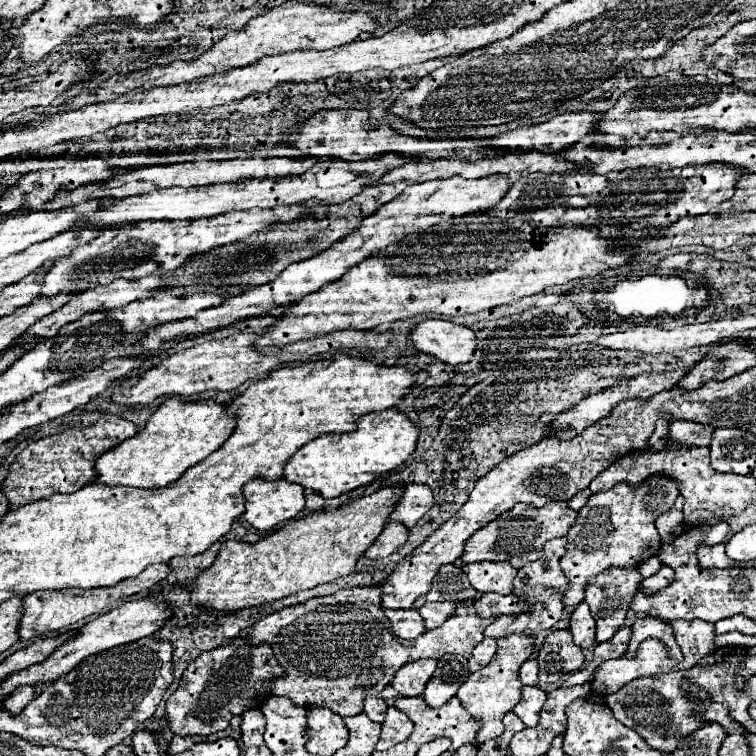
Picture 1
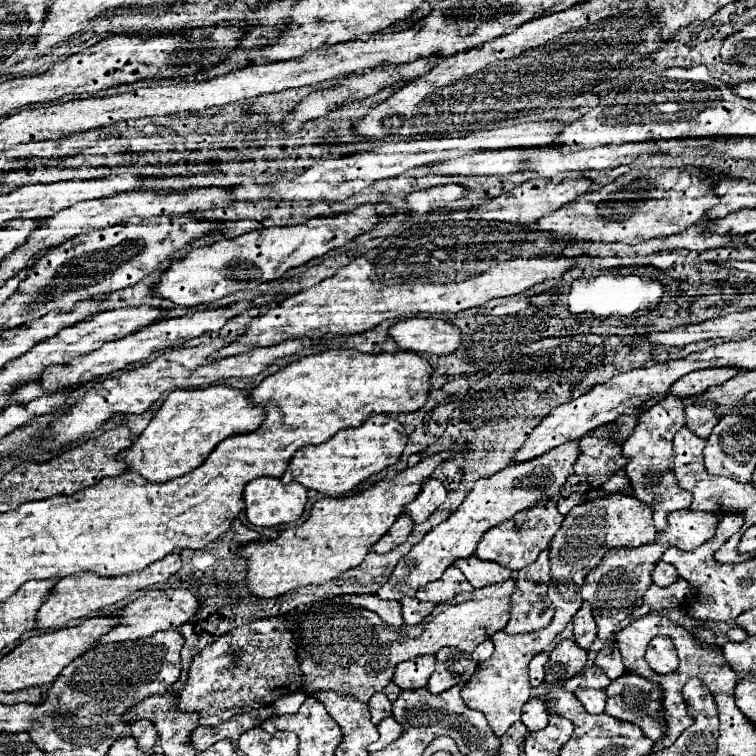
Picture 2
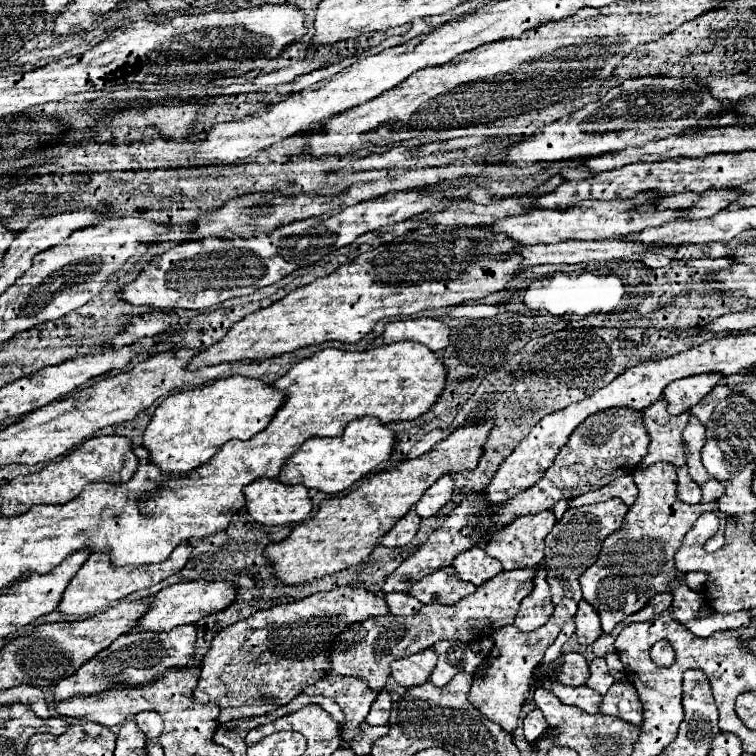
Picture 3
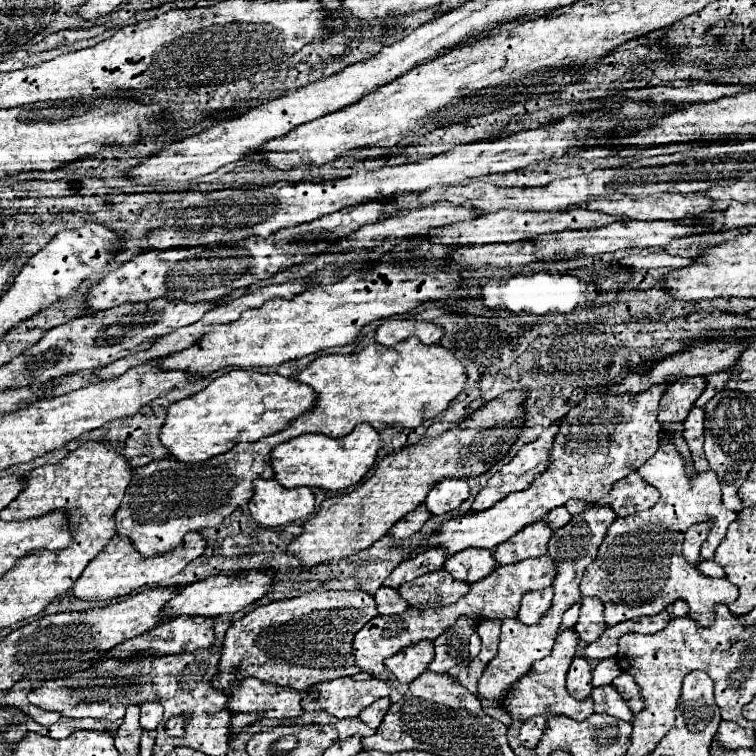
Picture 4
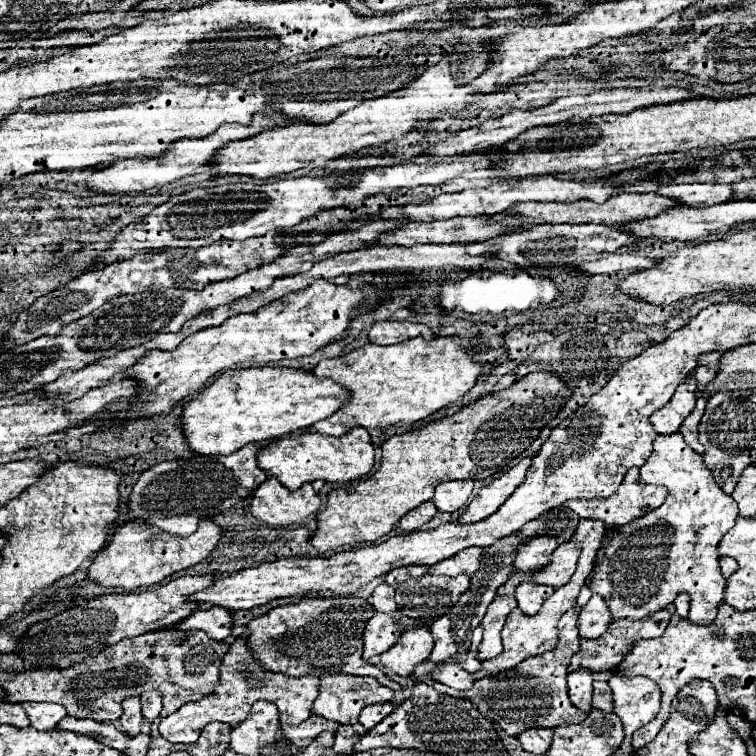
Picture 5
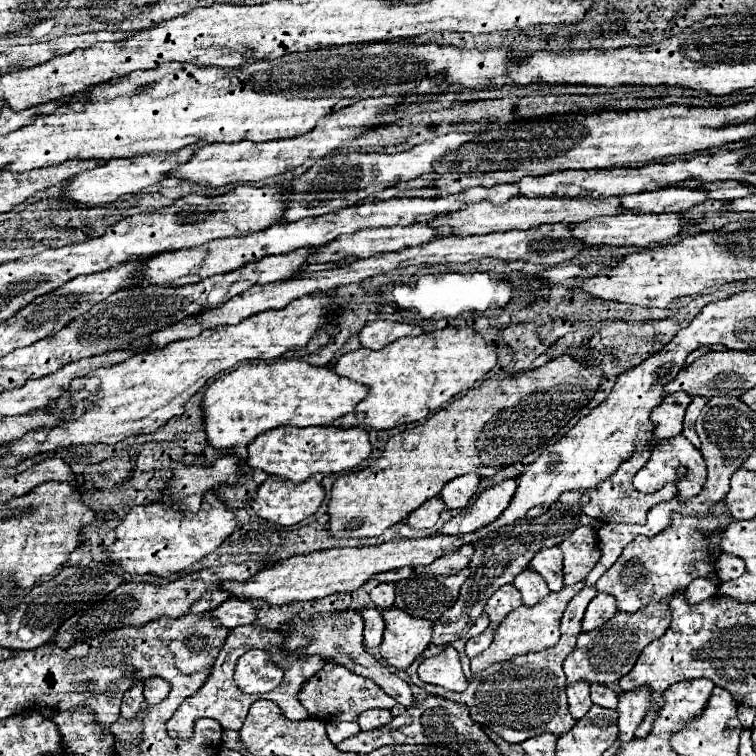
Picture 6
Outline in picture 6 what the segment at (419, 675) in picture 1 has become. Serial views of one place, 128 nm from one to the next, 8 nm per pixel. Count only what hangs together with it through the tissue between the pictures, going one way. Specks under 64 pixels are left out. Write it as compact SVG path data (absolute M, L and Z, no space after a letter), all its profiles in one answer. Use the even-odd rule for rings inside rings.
M384 608L382 618L386 628L380 652L390 666L406 670L430 644L432 622L408 616L408 612L400 612L398 608Z

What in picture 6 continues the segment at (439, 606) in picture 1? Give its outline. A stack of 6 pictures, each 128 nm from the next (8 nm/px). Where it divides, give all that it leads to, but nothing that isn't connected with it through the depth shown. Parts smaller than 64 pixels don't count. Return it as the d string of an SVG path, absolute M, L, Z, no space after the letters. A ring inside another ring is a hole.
M378 584L370 592L370 600L372 600L374 608L378 608L378 610L390 608L394 604L394 584Z

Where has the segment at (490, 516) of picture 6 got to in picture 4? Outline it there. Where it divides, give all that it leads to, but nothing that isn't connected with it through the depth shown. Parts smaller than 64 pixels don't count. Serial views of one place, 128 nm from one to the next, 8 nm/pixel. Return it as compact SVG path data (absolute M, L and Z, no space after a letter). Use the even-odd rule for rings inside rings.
M554 422L552 426L548 426L548 428L540 434L538 440L526 444L526 446L512 458L510 464L506 464L498 474L494 474L494 476L488 480L488 484L476 494L476 498L474 498L474 502L472 502L472 512L488 510L488 508L492 508L496 502L500 502L502 498L506 498L510 492L518 492L518 490L528 488L528 486L532 484L532 480L538 478L538 476L548 468L548 462L552 460L550 448L552 448L552 440L554 440L554 436L556 436L556 432L558 432L558 424L560 424L560 422Z

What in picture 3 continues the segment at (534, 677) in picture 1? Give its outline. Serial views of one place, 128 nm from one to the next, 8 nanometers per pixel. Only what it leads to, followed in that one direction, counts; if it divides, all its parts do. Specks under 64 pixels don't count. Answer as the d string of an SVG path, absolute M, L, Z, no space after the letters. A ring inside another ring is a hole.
M568 622L566 630L562 630L562 632L558 634L558 638L554 640L554 644L546 650L546 654L544 654L544 662L552 662L552 660L556 660L556 658L560 656L560 652L562 652L562 646L566 644L566 640L568 640L572 634L574 634L574 622Z

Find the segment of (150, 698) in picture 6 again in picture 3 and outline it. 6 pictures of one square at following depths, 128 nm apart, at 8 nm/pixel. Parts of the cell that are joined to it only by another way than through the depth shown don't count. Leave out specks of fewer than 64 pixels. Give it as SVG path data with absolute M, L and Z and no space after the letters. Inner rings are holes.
M140 712L136 714L136 724L138 728L146 734L148 740L156 740L162 732L162 718L158 712Z

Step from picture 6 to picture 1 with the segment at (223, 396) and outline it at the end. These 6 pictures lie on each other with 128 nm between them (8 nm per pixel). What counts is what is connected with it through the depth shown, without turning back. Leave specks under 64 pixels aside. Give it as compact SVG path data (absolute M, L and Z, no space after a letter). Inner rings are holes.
M168 398L146 422L146 426L130 440L124 440L96 460L96 484L162 488L178 480L188 468L202 462L218 450L232 434L236 416L226 412L226 406L214 398L186 402Z

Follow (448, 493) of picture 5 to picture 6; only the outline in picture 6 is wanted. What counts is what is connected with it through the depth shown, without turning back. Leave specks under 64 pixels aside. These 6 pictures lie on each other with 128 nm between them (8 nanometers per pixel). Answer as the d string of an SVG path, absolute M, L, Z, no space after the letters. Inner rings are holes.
M464 474L464 476L456 476L454 480L450 480L442 492L440 498L444 500L448 510L460 510L466 508L466 504L470 502L470 498L476 494L480 484L480 476L476 474Z

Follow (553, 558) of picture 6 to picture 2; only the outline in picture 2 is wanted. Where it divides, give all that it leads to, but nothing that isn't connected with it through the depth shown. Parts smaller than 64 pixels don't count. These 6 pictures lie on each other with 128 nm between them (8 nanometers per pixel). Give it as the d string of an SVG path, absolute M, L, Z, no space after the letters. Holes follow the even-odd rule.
M546 502L546 504L538 504L534 508L528 508L528 510L522 510L518 512L516 516L512 516L510 520L490 528L478 548L476 548L476 556L480 556L482 560L490 560L490 562L498 562L500 566L506 566L510 570L520 570L520 568L526 568L528 564L536 562L538 554L542 550L548 548L548 542L552 540L552 536L558 532L560 524L562 524L564 516L558 512L556 504L554 502Z

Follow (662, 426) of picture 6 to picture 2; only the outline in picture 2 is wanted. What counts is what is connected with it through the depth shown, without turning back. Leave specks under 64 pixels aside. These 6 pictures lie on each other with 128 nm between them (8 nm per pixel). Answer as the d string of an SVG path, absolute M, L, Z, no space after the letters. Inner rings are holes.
M710 368L710 370L696 370L692 374L682 376L680 380L676 380L670 388L670 394L678 396L680 400L686 400L690 396L698 396L704 394L706 388L712 386L720 386L726 380L730 380L732 376L736 376L738 370L736 368Z

